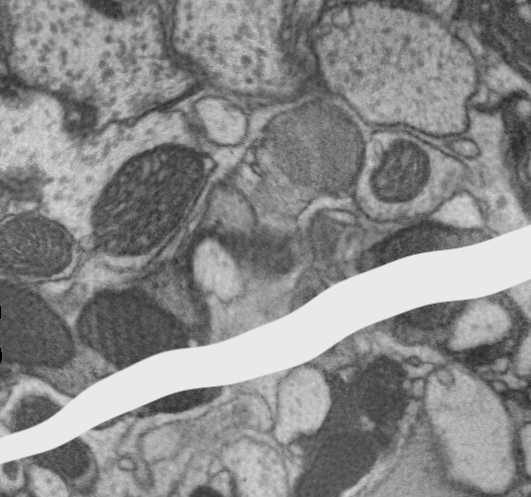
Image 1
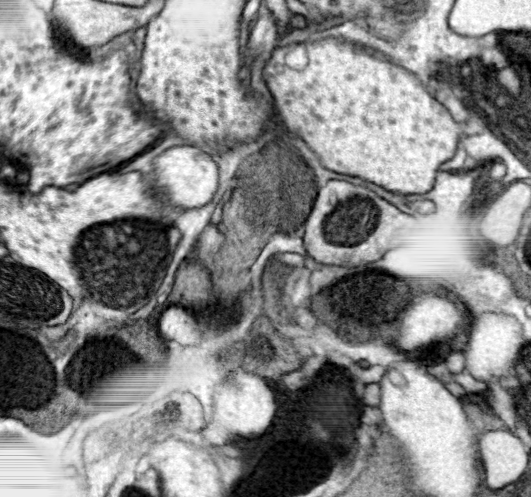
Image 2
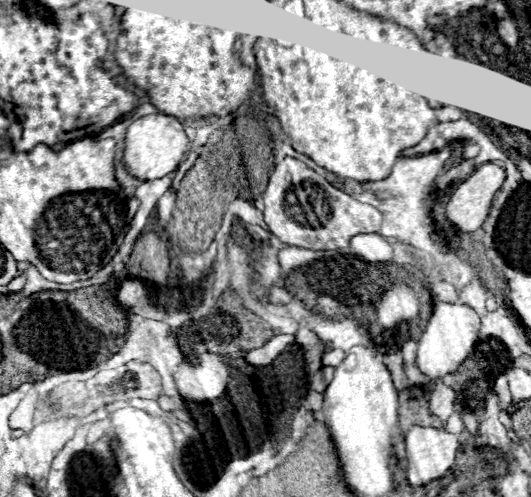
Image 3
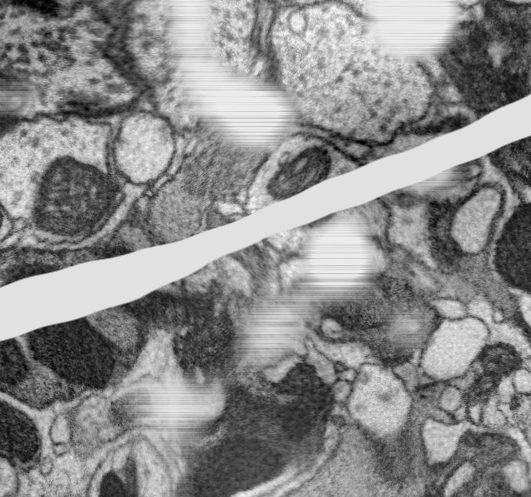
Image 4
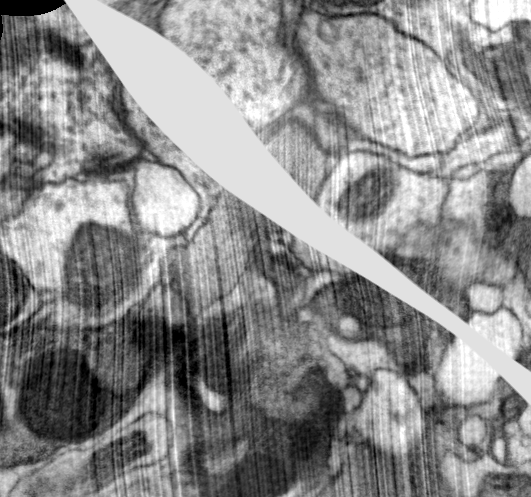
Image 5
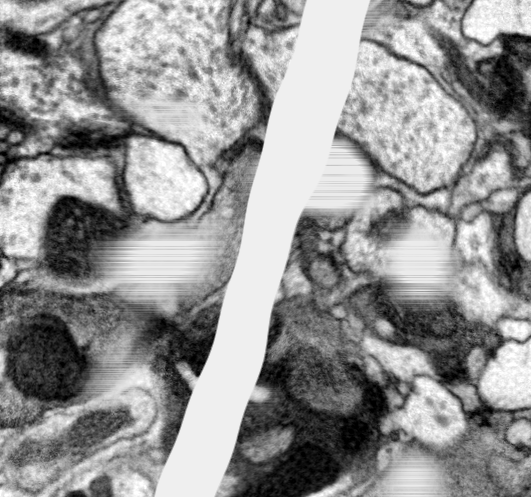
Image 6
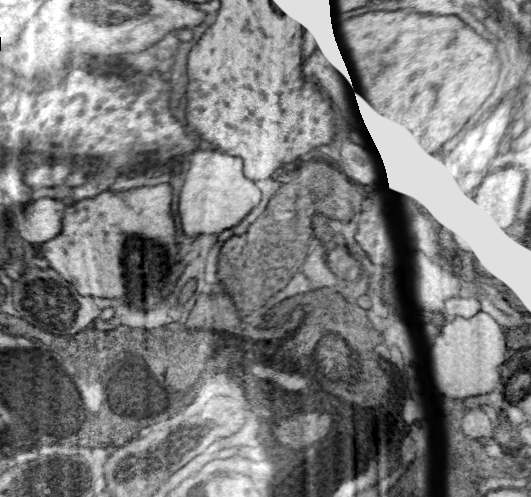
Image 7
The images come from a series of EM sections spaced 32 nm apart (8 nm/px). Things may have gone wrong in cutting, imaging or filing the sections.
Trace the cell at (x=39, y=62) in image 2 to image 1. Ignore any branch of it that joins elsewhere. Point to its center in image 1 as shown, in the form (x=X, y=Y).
(x=121, y=62)

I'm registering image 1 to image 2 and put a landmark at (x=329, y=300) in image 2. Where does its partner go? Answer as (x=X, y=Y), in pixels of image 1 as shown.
(x=380, y=257)

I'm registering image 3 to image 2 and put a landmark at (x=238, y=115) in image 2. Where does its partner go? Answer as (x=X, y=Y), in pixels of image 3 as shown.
(x=220, y=87)

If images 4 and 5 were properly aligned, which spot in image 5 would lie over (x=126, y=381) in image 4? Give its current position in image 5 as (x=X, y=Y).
(x=118, y=426)

